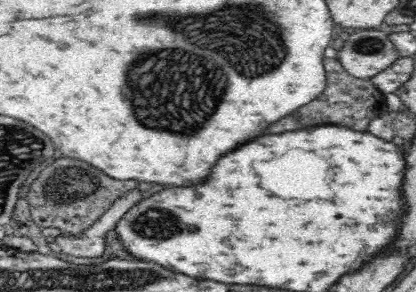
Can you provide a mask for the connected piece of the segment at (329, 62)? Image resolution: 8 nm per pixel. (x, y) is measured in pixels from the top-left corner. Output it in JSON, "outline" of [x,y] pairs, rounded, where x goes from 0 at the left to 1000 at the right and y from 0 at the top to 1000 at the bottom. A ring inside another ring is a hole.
{"outline":[[[788,178],[779,192],[779,236],[784,240],[784,301],[769,318],[762,342],[738,356],[738,370],[719,370],[704,384],[709,404],[719,404],[724,425],[752,432],[752,418],[733,418],[733,404],[757,404],[762,384],[786,384],[800,404],[786,404],[786,425],[825,425],[834,438],[868,438],[868,452],[882,452],[887,414],[906,397],[916,397],[930,380],[930,346],[925,325],[899,298],[899,288],[880,271],[856,271],[834,253],[813,202],[813,178]]]}

